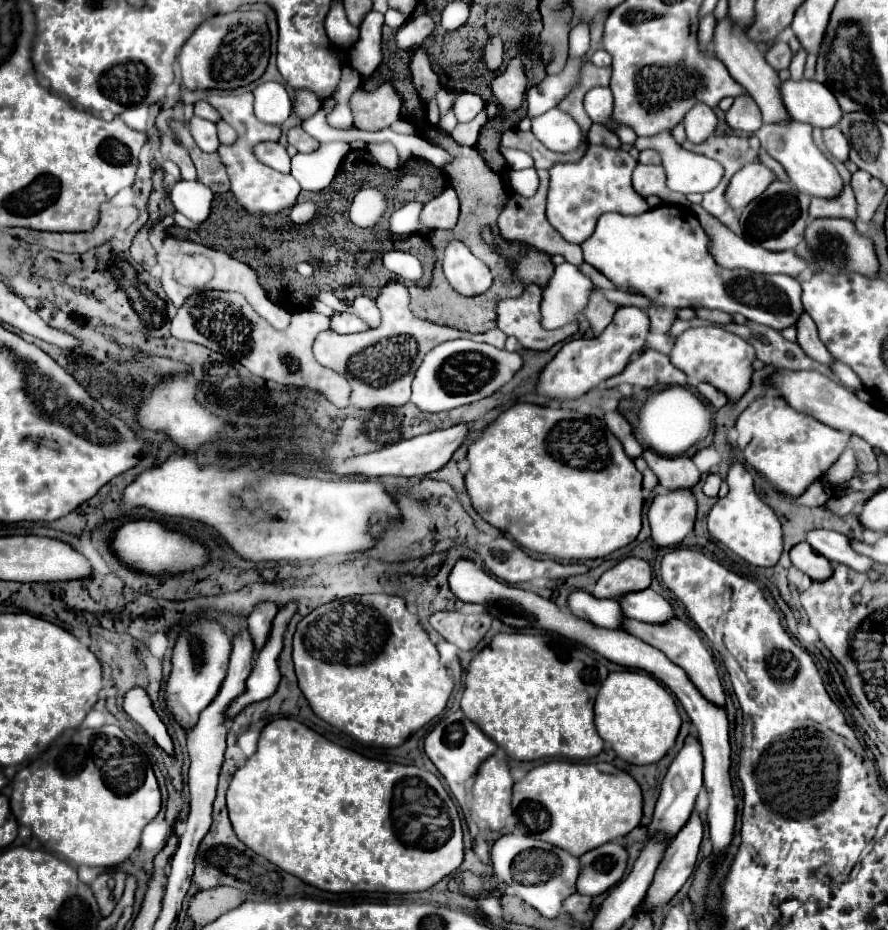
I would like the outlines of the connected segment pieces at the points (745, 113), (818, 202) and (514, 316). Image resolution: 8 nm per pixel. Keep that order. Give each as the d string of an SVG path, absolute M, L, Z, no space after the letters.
M751 96L735 98L733 106L725 112L725 122L729 128L733 128L737 132L745 132L745 134L757 132L759 126L763 124L761 110Z
M815 128L813 130L813 138L815 138L815 144L821 146L823 154L835 164L835 168L839 170L841 178L843 178L843 190L833 196L833 198L811 198L811 206L809 206L809 214L811 216L839 216L839 218L851 218L855 220L855 196L853 196L853 190L851 190L851 174L849 170L843 166L843 162L839 162L829 150L827 146L823 144L823 136L821 136L821 130Z
M527 286L525 292L519 298L511 298L511 300L503 300L497 306L497 328L503 330L507 336L515 336L523 348L531 348L531 350L547 350L553 344L573 336L577 332L577 324L565 324L557 330L545 330L541 326L541 300L543 300L543 288L541 286Z

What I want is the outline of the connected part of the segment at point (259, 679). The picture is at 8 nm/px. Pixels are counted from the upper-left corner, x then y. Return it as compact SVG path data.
M289 604L273 620L273 632L271 632L265 648L257 654L257 658L253 662L253 672L247 678L247 690L233 702L233 706L229 706L231 720L247 704L265 700L277 690L277 684L281 678L279 668L277 668L277 658L279 658L279 650L281 650L281 642L283 642L283 630L285 630L289 618L293 616L293 612L295 612L295 604Z

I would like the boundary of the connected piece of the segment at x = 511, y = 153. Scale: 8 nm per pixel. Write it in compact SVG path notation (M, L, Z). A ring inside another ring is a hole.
M501 148L501 154L505 156L507 164L515 170L521 170L521 168L531 168L533 166L533 160L529 154L525 152L519 152L519 150L507 150L507 148Z

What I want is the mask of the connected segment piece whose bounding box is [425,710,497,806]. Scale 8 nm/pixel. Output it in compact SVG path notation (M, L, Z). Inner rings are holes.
M461 710L449 714L445 720L441 720L425 738L425 754L429 760L437 766L437 770L447 780L453 796L459 800L461 806L465 806L465 782L477 774L479 766L491 758L497 752L497 744L487 738L471 720L463 716Z

